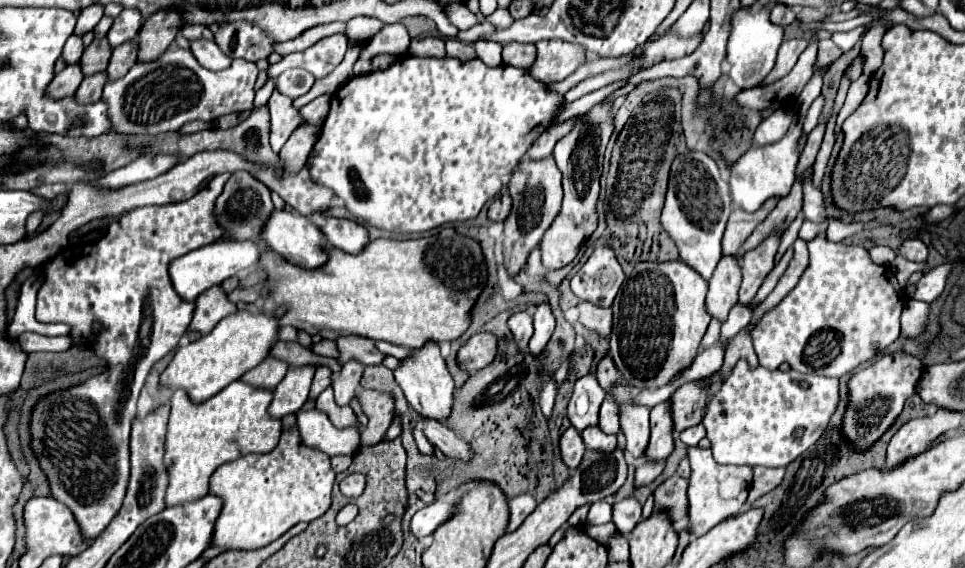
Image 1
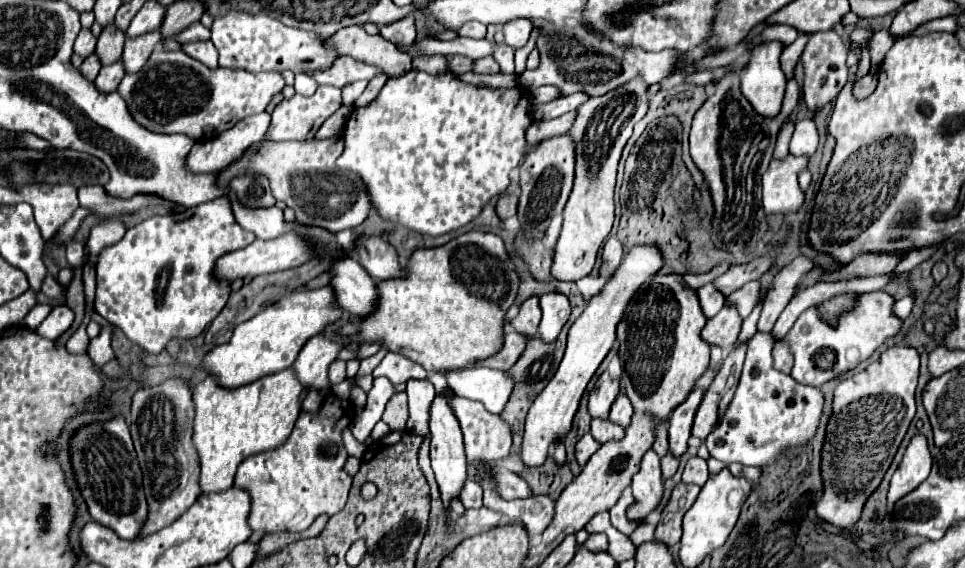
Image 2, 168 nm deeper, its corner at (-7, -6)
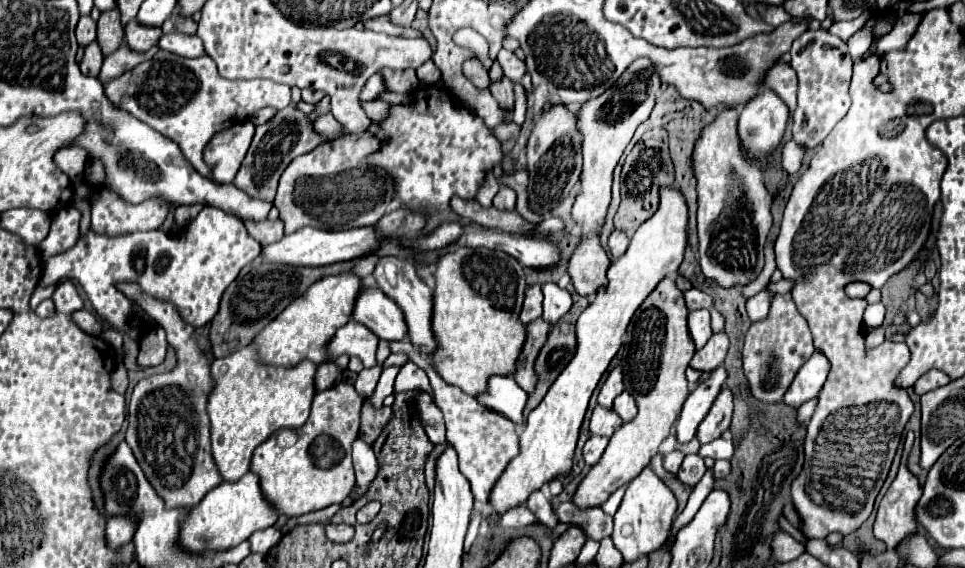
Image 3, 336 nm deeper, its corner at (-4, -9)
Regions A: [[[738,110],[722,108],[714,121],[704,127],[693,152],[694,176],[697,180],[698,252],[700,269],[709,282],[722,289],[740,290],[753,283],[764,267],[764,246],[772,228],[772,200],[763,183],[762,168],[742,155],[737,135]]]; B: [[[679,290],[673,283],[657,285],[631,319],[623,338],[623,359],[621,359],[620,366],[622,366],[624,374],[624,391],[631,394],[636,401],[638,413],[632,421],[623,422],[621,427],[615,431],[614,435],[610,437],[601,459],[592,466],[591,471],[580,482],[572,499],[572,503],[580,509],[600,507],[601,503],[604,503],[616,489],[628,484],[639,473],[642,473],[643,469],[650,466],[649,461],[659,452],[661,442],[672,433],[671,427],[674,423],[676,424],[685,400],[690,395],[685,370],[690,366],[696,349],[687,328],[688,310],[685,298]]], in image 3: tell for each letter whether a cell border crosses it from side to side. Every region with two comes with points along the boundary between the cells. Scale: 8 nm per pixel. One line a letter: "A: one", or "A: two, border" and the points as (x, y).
A: one
B: one

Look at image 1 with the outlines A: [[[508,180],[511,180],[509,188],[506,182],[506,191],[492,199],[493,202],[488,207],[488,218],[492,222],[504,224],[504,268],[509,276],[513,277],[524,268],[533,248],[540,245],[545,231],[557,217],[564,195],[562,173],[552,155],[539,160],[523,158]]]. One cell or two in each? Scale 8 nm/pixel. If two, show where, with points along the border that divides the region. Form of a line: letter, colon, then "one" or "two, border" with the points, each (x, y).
A: two, border (505, 191), (511, 198), (511, 206), (510, 212), (502, 222)

